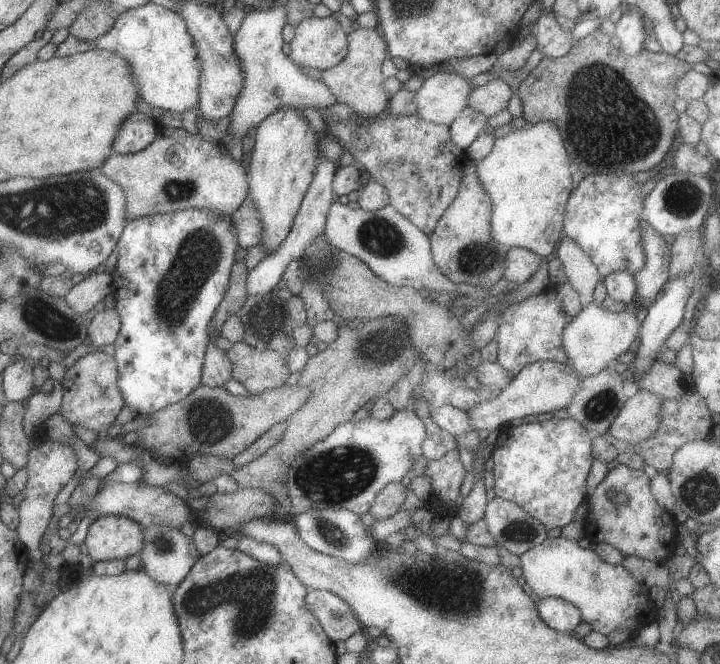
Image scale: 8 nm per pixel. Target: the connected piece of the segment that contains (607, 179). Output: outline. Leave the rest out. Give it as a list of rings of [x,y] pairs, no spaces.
[[[585,175],[566,200],[562,233],[584,251],[601,278],[619,270],[633,275],[644,263],[638,230],[644,196],[632,176]]]

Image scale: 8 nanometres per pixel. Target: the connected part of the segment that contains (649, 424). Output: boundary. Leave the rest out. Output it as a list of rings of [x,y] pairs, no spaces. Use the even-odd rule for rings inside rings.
[[[637,391],[619,410],[607,433],[609,437],[635,445],[650,437],[660,423],[660,403],[663,399],[646,391]]]

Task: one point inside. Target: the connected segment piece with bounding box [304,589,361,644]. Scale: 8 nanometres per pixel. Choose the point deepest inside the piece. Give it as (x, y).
(336, 619)

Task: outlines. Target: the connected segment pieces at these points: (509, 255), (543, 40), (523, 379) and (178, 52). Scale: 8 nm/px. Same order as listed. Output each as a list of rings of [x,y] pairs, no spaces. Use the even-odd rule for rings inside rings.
[[[520,247],[509,248],[504,257],[501,279],[513,283],[513,285],[527,281],[537,269],[540,258],[533,252]]]
[[[540,14],[534,23],[533,34],[537,41],[536,48],[541,51],[545,58],[555,59],[569,52],[575,41],[570,39],[570,32],[560,28],[555,22],[555,16]]]
[[[536,361],[525,366],[500,391],[490,392],[471,406],[466,412],[469,425],[473,431],[487,430],[495,434],[511,420],[522,419],[527,415],[554,412],[564,409],[571,403],[573,394],[579,389],[578,375],[568,364],[554,361]]]
[[[150,1],[135,9],[118,12],[111,29],[91,42],[96,50],[107,50],[120,57],[128,67],[137,95],[148,105],[181,115],[198,104],[200,61],[175,11]]]

